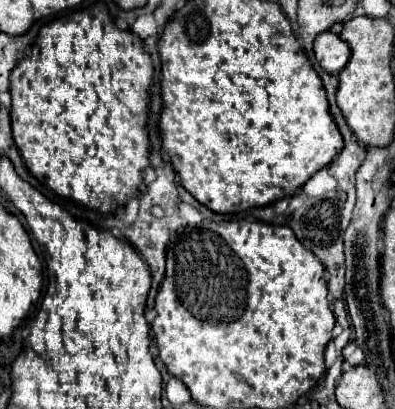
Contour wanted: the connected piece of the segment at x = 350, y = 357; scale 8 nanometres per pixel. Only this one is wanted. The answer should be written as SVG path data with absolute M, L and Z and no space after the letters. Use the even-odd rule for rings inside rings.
M350 341L346 347L344 347L344 359L350 363L350 365L360 365L364 361L364 351L354 343Z

